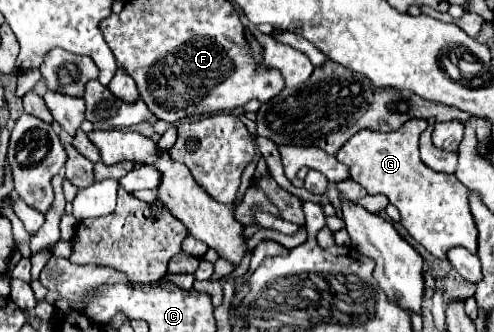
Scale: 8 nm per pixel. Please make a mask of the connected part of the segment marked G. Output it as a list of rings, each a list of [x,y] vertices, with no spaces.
[[[411,118],[411,122],[405,122],[395,132],[375,132],[375,130],[359,130],[355,138],[349,138],[343,148],[337,154],[337,160],[347,164],[351,170],[351,178],[359,182],[369,194],[385,194],[391,204],[397,206],[401,214],[401,224],[405,230],[419,242],[427,252],[431,252],[435,258],[447,258],[447,250],[455,246],[467,248],[471,254],[477,254],[477,226],[469,208],[469,190],[451,174],[441,174],[425,166],[419,158],[419,136],[427,128],[427,120],[423,118]]]

